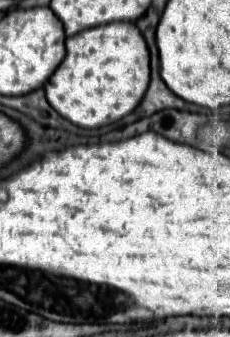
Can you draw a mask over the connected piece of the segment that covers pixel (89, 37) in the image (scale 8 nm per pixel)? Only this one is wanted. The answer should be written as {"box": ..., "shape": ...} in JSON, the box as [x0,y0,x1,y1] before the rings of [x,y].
{"box":[47,22,149,128],"shape":[[[111,22],[67,38],[67,56],[47,80],[49,104],[81,128],[99,128],[133,112],[149,86],[149,48],[133,22]]]}

